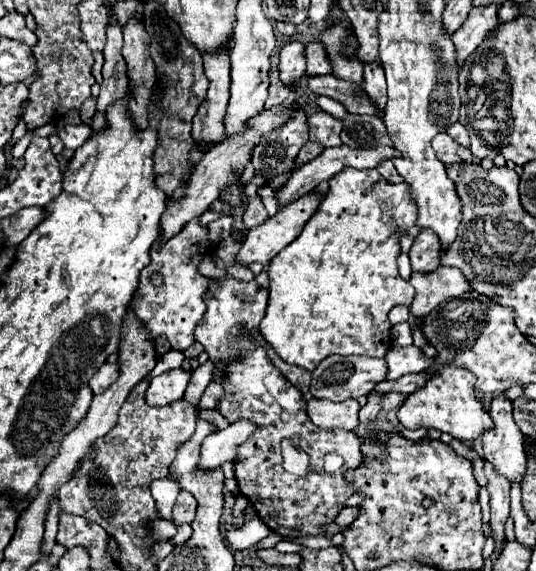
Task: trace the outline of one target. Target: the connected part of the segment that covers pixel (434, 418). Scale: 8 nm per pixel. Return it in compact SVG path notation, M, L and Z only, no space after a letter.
M415 324L411 334L413 334L413 344L425 354L425 358L429 358L433 362L433 366L429 366L429 370L427 370L429 382L425 382L425 386L421 390L415 390L413 394L409 394L407 400L403 402L403 406L397 410L399 422L407 428L417 428L417 426L437 428L441 432L449 432L453 438L463 440L463 442L471 442L477 436L481 436L487 428L493 428L493 422L491 422L487 410L483 408L481 400L477 398L477 394L473 390L473 386L475 386L473 372L467 370L465 366L439 364L437 350L433 350L433 346L429 346L429 342L425 342L425 334L421 334L421 324Z

